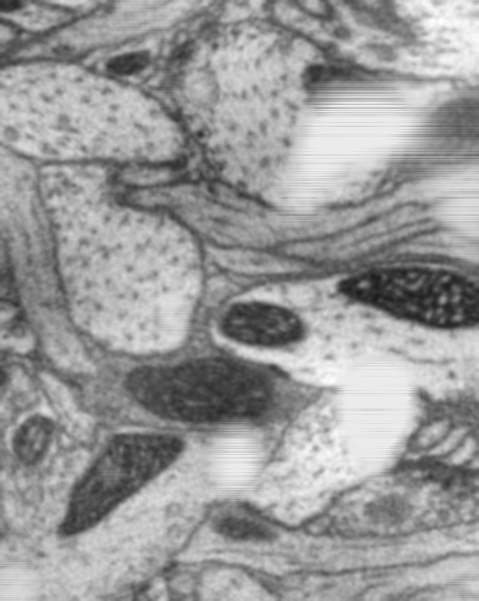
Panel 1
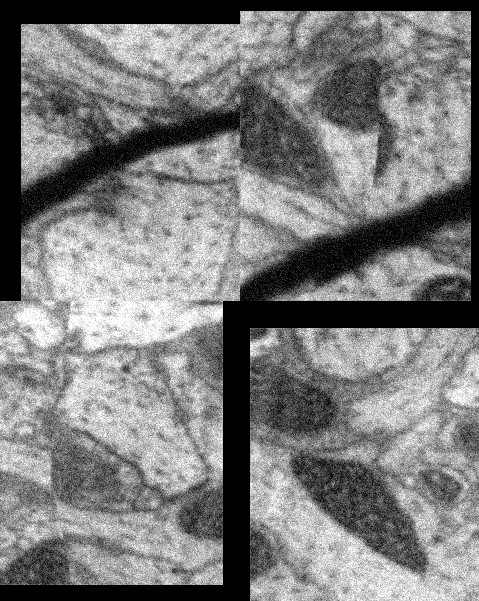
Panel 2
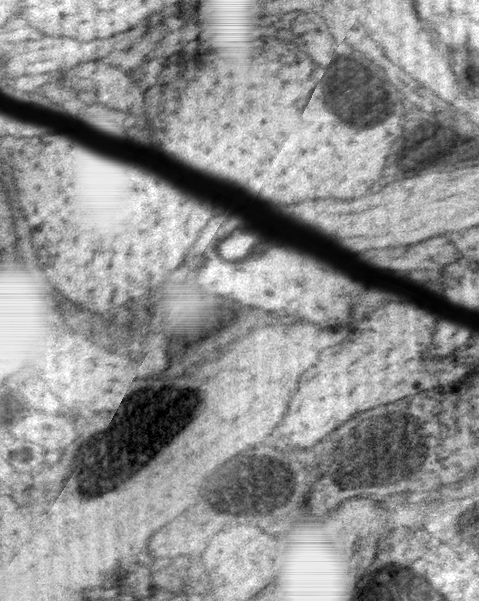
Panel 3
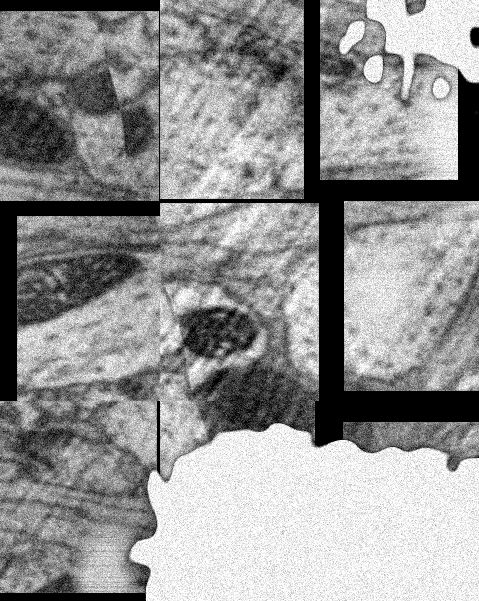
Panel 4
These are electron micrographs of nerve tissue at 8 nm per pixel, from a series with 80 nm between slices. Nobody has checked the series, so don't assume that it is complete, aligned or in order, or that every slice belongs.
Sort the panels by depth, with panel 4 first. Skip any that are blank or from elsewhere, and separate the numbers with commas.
4, 1, 2, 3

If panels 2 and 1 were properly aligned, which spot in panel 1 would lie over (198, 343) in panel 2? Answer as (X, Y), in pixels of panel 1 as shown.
(261, 380)

